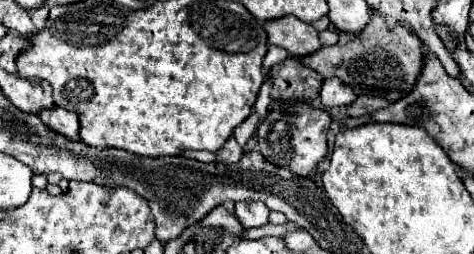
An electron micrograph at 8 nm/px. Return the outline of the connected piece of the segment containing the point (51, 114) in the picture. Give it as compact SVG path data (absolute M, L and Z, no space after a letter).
M55 107L55 111L43 111L43 115L39 115L39 117L55 133L59 133L71 141L79 139L79 119L75 119L75 115L71 115L71 111L63 111L63 109Z

